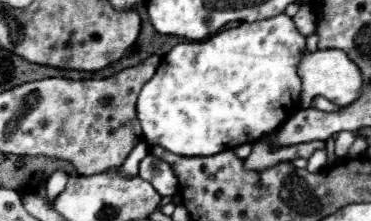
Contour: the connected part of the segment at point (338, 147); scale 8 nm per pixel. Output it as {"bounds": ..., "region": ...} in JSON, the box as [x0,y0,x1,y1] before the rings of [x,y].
{"bounds":[335,130,355,158],"region":[[[347,130],[335,134],[335,152],[337,152],[337,156],[343,158],[347,154],[349,146],[353,144],[353,140],[355,140],[355,134],[353,132],[347,132]]]}

